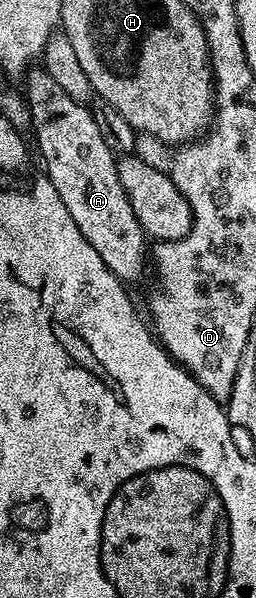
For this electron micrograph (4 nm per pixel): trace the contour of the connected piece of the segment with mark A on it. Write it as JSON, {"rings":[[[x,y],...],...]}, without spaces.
{"rings":[[[34,68],[25,75],[26,90],[24,97],[30,108],[29,125],[34,126],[34,138],[38,141],[38,150],[42,153],[44,173],[50,179],[52,188],[56,188],[60,200],[64,200],[64,208],[68,208],[68,216],[76,220],[76,228],[80,228],[80,236],[96,248],[100,260],[108,264],[110,271],[124,284],[131,284],[148,270],[148,236],[140,228],[140,220],[136,220],[136,212],[132,212],[132,204],[128,204],[128,196],[120,184],[118,161],[116,155],[104,142],[104,137],[96,126],[89,105],[77,102],[68,96],[64,89],[52,80],[43,68]]]}

